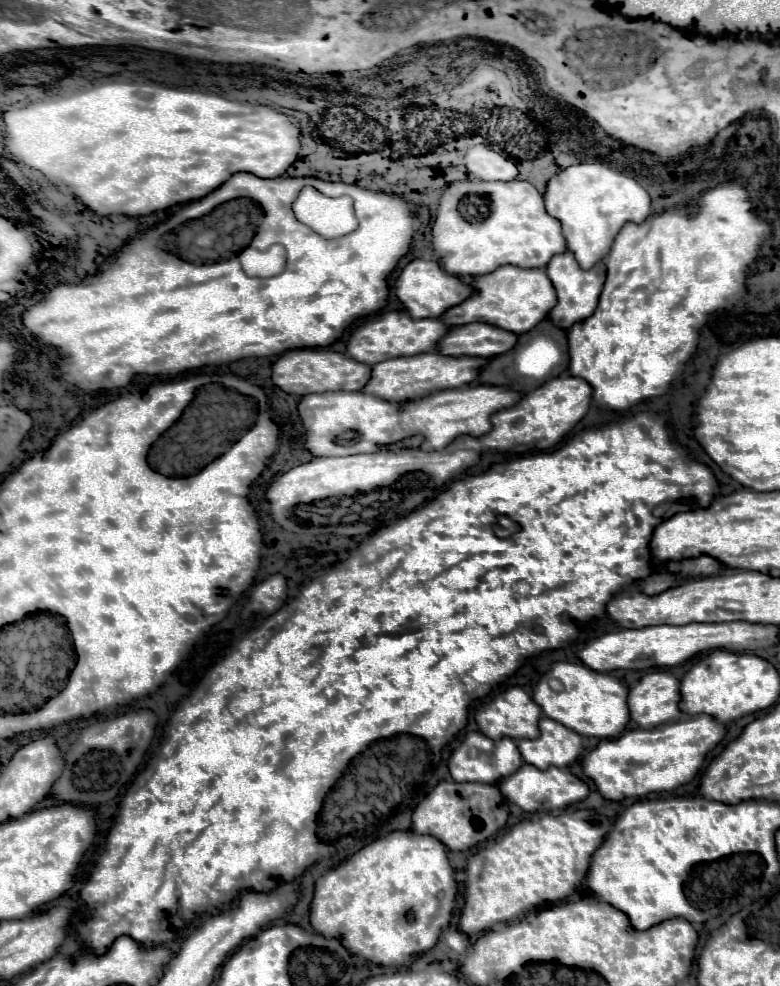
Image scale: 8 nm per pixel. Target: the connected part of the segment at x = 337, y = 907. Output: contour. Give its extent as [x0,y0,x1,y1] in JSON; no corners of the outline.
[310,831,456,967]

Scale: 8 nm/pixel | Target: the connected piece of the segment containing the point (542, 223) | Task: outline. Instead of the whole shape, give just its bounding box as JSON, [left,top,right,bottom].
[432,181,566,275]

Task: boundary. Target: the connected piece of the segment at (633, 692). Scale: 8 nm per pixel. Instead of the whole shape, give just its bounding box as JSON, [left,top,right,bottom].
[628,671,682,729]

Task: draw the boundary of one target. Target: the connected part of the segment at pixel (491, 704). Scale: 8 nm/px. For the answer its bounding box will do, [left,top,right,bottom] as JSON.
[476,687,542,739]

